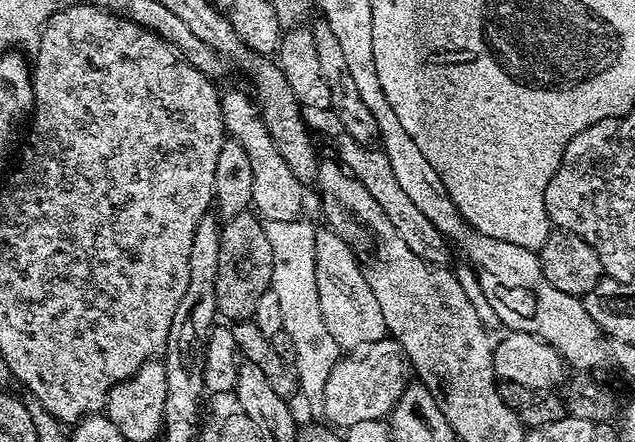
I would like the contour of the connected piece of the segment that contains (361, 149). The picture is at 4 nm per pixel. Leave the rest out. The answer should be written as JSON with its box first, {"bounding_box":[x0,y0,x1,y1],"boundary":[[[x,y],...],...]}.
{"bounding_box":[337,136,449,265],"boundary":[[[341,136],[337,142],[340,154],[337,154],[338,161],[350,172],[350,174],[361,181],[363,186],[371,192],[371,196],[382,206],[387,213],[393,226],[397,229],[397,234],[404,239],[406,246],[419,258],[428,264],[446,265],[449,261],[449,247],[446,237],[441,235],[433,222],[422,213],[412,199],[403,192],[394,177],[392,168],[389,165],[389,158],[384,154],[382,147],[370,145],[358,145],[351,137]]]}

